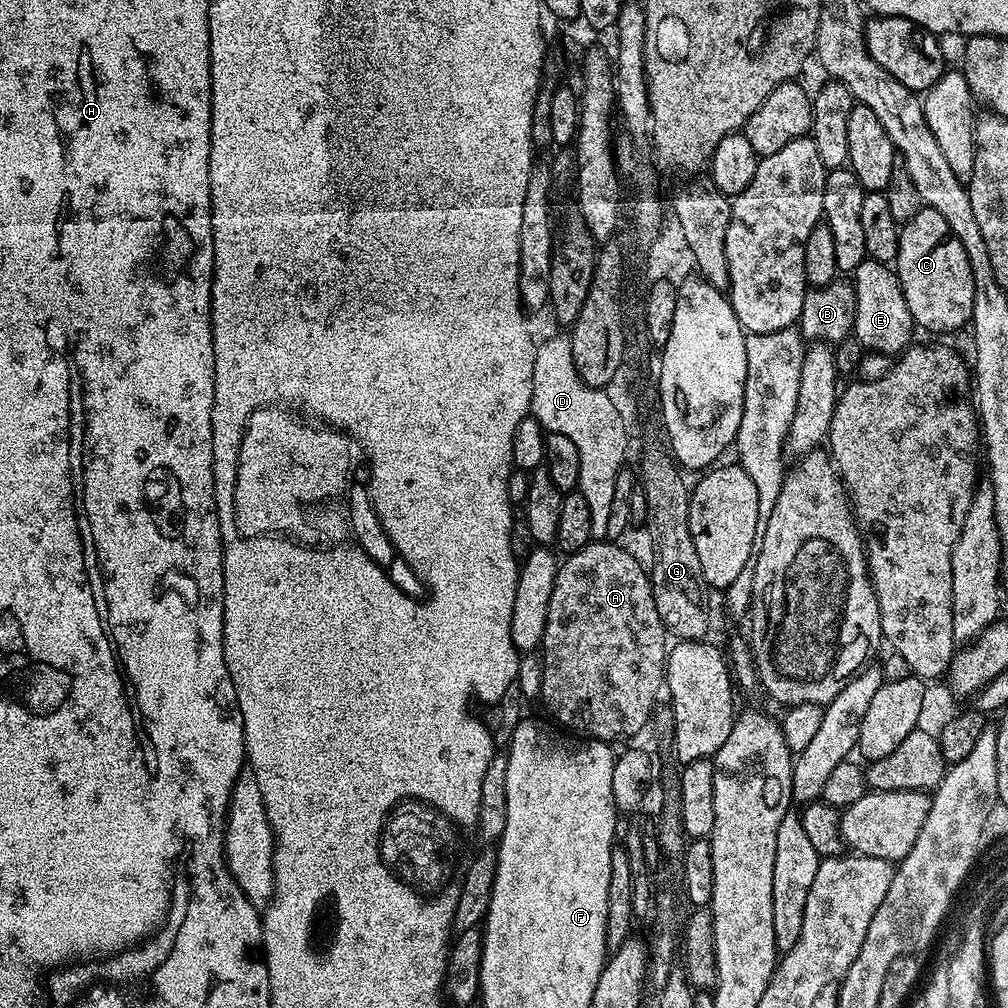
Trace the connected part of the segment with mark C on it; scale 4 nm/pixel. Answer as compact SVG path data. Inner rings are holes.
M925 206L918 214L914 214L914 218L910 218L908 224L901 227L894 271L900 279L906 306L910 306L910 314L919 327L921 324L928 332L956 332L963 324L965 327L971 321L974 310L974 274L970 270L966 250L962 250L962 242L954 238L954 230L946 226L946 218L942 218L938 210Z

